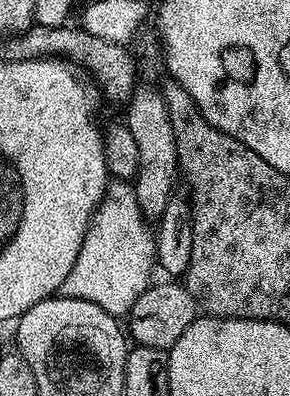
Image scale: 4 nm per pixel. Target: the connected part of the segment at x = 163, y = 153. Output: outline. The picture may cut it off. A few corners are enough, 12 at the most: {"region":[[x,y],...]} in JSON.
{"region":[[140,85],[123,121],[139,168],[131,185],[153,220],[179,174],[175,132],[156,85]]}

